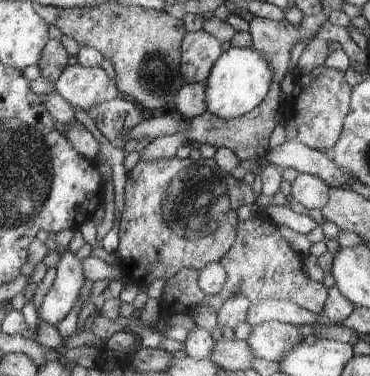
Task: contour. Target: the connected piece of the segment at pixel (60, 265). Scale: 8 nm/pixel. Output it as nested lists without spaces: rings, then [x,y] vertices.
[[[55,234],[57,256],[56,278],[52,287],[44,296],[42,304],[37,308],[39,323],[44,320],[48,324],[58,324],[70,312],[74,312],[74,302],[80,299],[80,287],[85,276],[81,260],[68,249],[68,235]]]

